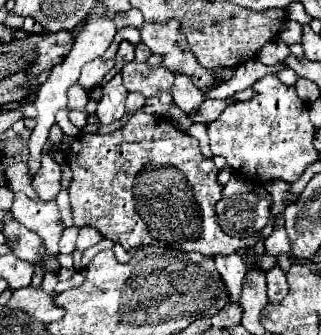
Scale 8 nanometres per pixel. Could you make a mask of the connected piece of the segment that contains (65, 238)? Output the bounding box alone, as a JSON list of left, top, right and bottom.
[59,226,77,254]

